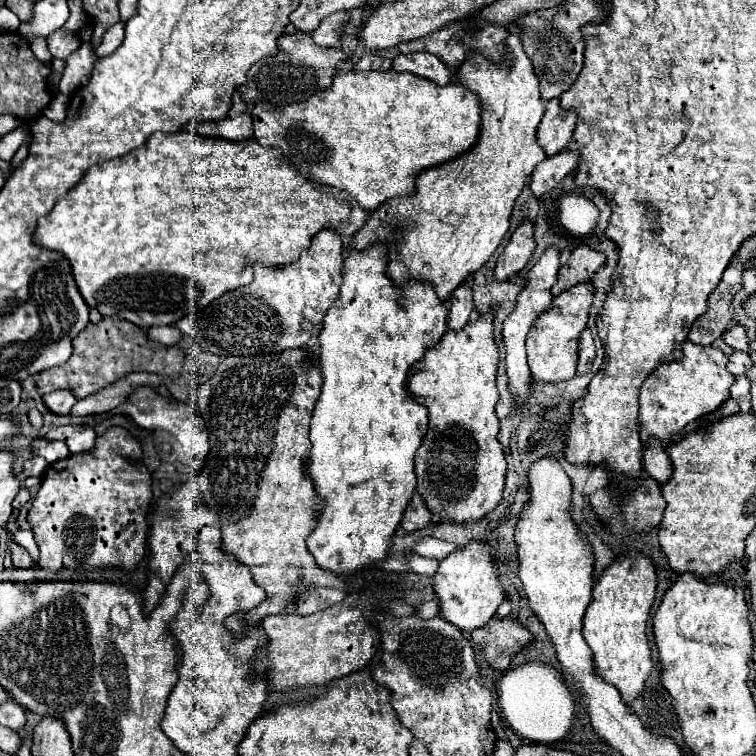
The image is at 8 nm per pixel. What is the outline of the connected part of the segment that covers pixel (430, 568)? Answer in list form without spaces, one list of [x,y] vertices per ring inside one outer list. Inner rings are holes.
[[[416,553],[410,555],[408,563],[410,563],[410,567],[412,567],[414,573],[428,575],[428,577],[434,577],[434,573],[436,573],[436,569],[438,569],[438,561],[436,561],[436,559],[424,559],[424,557],[416,555]]]

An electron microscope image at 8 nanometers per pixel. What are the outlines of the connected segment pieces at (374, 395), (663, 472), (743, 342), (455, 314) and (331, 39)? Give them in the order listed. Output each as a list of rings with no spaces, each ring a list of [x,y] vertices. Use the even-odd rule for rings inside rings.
[[[374,245],[368,251],[346,251],[340,297],[324,317],[324,329],[318,337],[324,383],[310,421],[312,451],[306,467],[318,497],[326,503],[316,519],[314,531],[306,537],[308,551],[324,571],[354,575],[388,559],[392,535],[416,489],[414,458],[428,429],[428,411],[410,397],[406,379],[410,367],[422,359],[428,347],[434,347],[442,339],[446,319],[446,305],[438,299],[430,283],[410,281],[402,289],[386,277],[384,245]]]
[[[648,439],[648,445],[644,449],[644,471],[656,479],[660,485],[664,485],[672,475],[670,459],[664,451],[664,445],[660,439]]]
[[[730,325],[728,329],[726,329],[726,335],[722,335],[724,337],[724,343],[728,345],[728,347],[732,347],[732,349],[736,349],[736,351],[748,351],[748,337],[746,337],[746,333],[744,333],[744,327],[742,325]]]
[[[460,285],[450,297],[448,329],[450,331],[460,331],[468,323],[468,317],[472,313],[472,309],[474,309],[474,305],[472,305],[472,289],[466,287],[466,285]]]
[[[346,11],[340,13],[332,13],[330,17],[326,17],[322,21],[322,25],[312,31],[312,39],[322,45],[322,47],[340,47],[342,43],[342,35],[344,35],[344,27],[350,23],[350,15]]]

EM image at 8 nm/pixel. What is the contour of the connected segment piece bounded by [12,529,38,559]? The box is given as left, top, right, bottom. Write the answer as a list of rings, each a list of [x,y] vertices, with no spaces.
[[[16,529],[12,537],[14,537],[14,541],[16,541],[20,547],[24,547],[24,549],[26,549],[30,555],[34,555],[34,559],[38,559],[38,545],[36,545],[36,541],[34,541],[32,531]]]

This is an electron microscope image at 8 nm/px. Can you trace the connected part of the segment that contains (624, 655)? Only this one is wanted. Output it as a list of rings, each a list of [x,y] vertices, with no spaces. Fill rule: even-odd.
[[[624,555],[602,571],[598,577],[592,601],[584,615],[584,639],[594,655],[594,671],[610,685],[614,685],[622,701],[630,705],[644,689],[644,681],[652,671],[650,645],[646,637],[646,619],[654,603],[656,569],[650,557]]]

